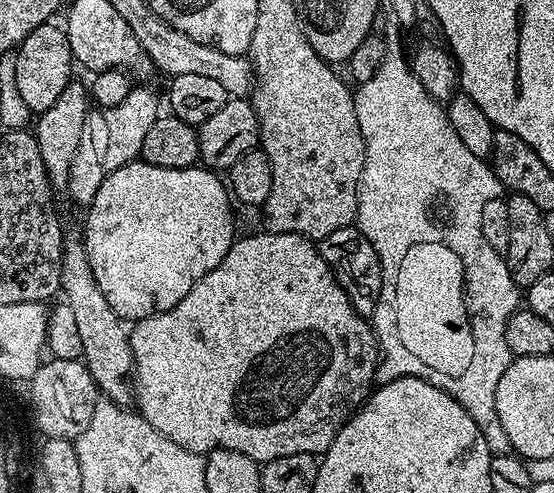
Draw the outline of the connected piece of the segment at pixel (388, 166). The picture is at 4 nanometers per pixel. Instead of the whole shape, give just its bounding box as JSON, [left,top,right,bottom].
[353,19,523,455]

